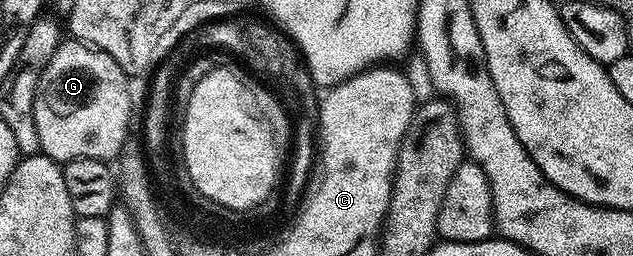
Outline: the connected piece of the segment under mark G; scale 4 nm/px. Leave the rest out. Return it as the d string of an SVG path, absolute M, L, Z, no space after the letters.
M67 38L52 53L40 85L36 89L34 116L36 133L40 133L41 154L65 165L74 159L100 159L114 161L122 154L122 146L128 141L130 133L130 91L126 88L128 76L121 65L112 61L108 53L89 43L79 43L77 39Z

